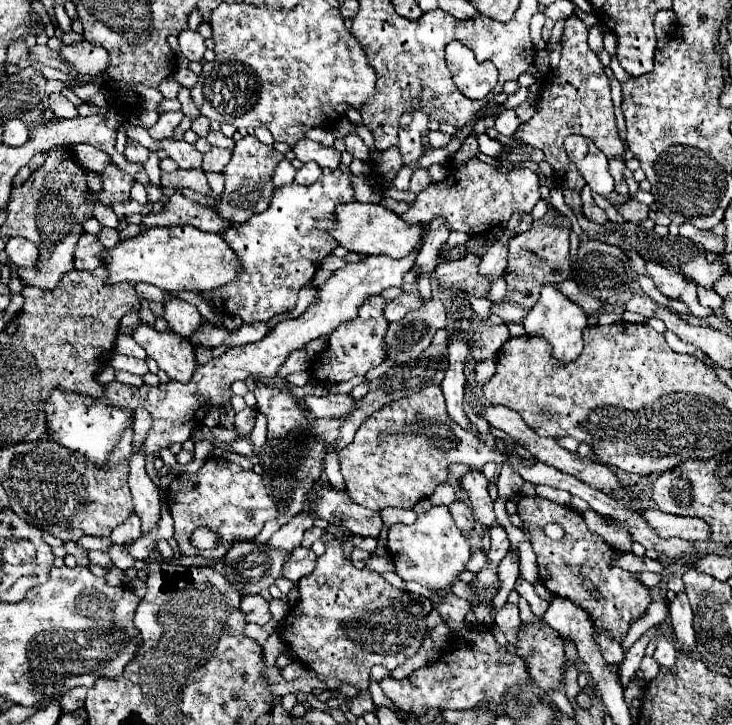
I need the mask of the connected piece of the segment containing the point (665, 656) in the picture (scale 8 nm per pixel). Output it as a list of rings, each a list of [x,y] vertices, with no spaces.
[[[661,636],[659,642],[657,642],[657,650],[655,650],[655,660],[663,666],[663,668],[675,668],[675,644],[673,644],[673,638],[671,636]]]

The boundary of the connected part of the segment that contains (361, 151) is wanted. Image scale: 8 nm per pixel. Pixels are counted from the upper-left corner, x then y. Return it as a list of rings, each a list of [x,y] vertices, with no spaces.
[[[349,134],[345,138],[345,146],[347,146],[347,152],[357,158],[357,160],[369,160],[369,150],[365,148],[363,140],[357,136],[357,134]]]

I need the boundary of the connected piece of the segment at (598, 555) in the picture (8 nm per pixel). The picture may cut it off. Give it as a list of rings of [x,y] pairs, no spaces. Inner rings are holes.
[[[511,496],[517,504],[517,514],[529,528],[533,552],[539,566],[539,582],[553,594],[569,598],[573,604],[583,608],[593,620],[595,630],[603,630],[617,642],[623,642],[629,624],[639,620],[651,604],[651,592],[645,588],[637,574],[627,572],[613,564],[613,548],[597,534],[593,534],[583,516],[571,506],[551,502],[541,496]],[[557,522],[563,526],[565,536],[561,540],[549,540],[543,532],[545,524]]]

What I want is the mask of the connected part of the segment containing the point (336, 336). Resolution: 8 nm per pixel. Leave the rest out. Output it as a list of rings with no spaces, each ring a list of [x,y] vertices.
[[[369,296],[361,306],[361,312],[355,320],[347,320],[341,324],[327,340],[327,346],[321,354],[317,354],[309,364],[309,374],[313,380],[321,384],[335,384],[343,380],[351,380],[355,376],[365,376],[371,368],[379,366],[385,360],[383,336],[387,332],[387,320],[383,316],[385,300],[381,296]]]

